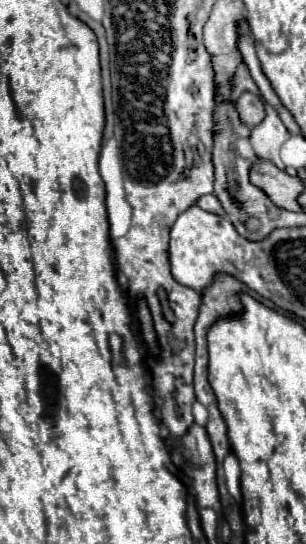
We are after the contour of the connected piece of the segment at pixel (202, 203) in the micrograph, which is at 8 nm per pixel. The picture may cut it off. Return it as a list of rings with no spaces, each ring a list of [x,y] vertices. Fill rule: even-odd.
[[[209,194],[209,196],[201,196],[201,198],[197,200],[197,206],[199,206],[199,208],[203,208],[203,210],[207,210],[207,212],[213,212],[213,214],[225,216],[225,210],[223,210],[223,206],[221,206],[219,198],[217,198],[217,196],[213,196],[213,194]]]

